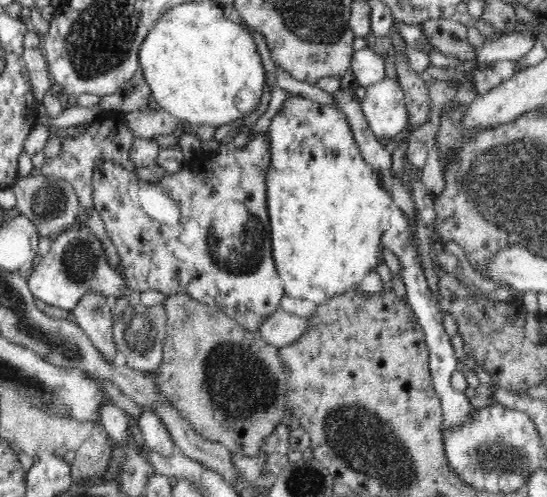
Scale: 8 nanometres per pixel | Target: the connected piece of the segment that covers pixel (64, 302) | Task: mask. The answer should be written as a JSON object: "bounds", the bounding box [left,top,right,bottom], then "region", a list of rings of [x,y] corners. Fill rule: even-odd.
{"bounds":[26,222,127,324],"region":[[[75,222],[71,227],[62,230],[53,242],[49,252],[42,256],[40,262],[26,279],[29,290],[35,299],[40,299],[48,305],[55,305],[69,312],[67,321],[77,324],[73,320],[73,309],[76,304],[88,293],[110,297],[110,300],[120,296],[127,284],[126,273],[123,266],[120,272],[108,264],[104,247],[100,240],[92,234],[90,228],[82,222]]]}

